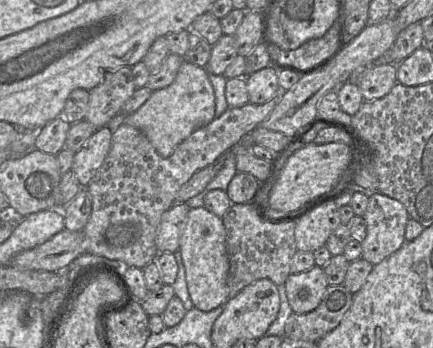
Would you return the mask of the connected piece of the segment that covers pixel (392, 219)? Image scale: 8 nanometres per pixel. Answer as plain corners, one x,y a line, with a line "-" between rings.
377,192
369,197
363,219
367,225
366,238
361,242
362,258
376,265
396,252
406,241
405,229
410,216
397,199

